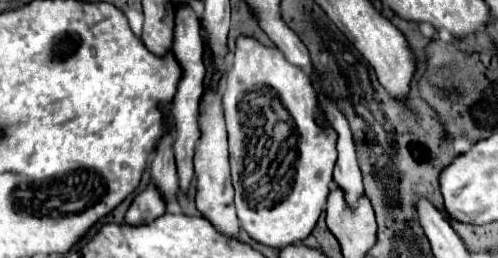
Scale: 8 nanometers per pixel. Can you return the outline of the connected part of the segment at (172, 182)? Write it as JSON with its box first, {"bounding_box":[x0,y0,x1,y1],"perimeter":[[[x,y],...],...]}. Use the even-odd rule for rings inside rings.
{"bounding_box":[150,134,178,204],"perimeter":[[[172,134],[164,136],[156,146],[156,156],[150,164],[152,184],[162,194],[164,202],[178,204],[178,176],[176,176],[176,164],[174,164],[174,150],[172,150]]]}

